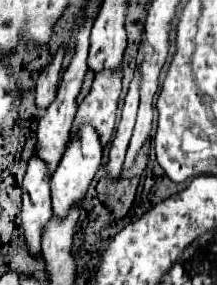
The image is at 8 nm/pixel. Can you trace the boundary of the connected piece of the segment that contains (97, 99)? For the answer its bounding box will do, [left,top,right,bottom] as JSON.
[75,68,123,146]

